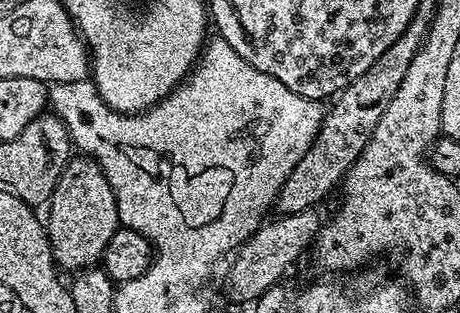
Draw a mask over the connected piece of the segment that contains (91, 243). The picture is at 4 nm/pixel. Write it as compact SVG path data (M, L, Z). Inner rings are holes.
M85 155L71 156L52 191L46 211L46 234L50 236L54 264L62 271L97 266L108 247L108 239L112 239L112 235L116 235L120 227L116 195L112 193L112 187L102 174L102 169Z

